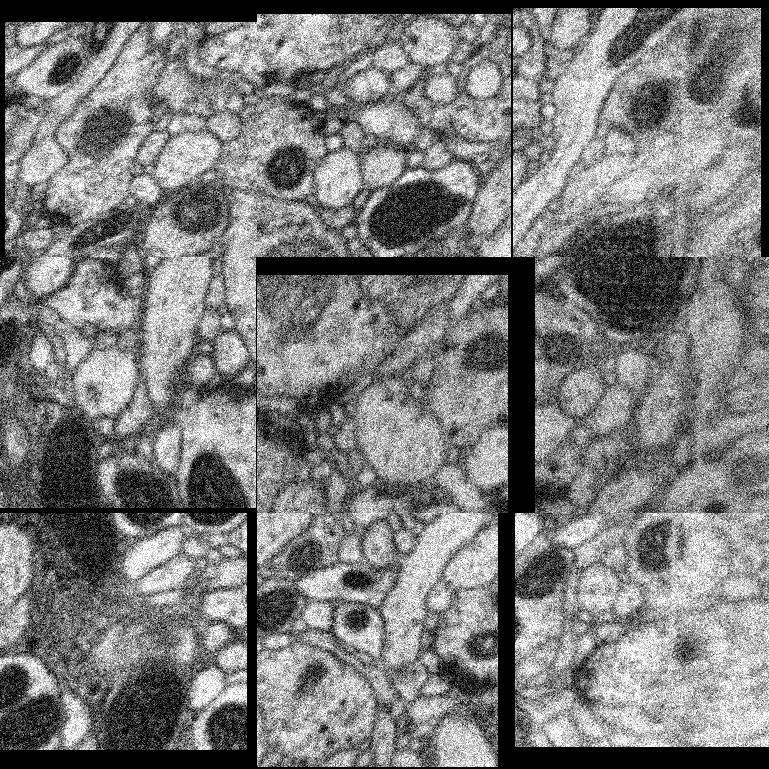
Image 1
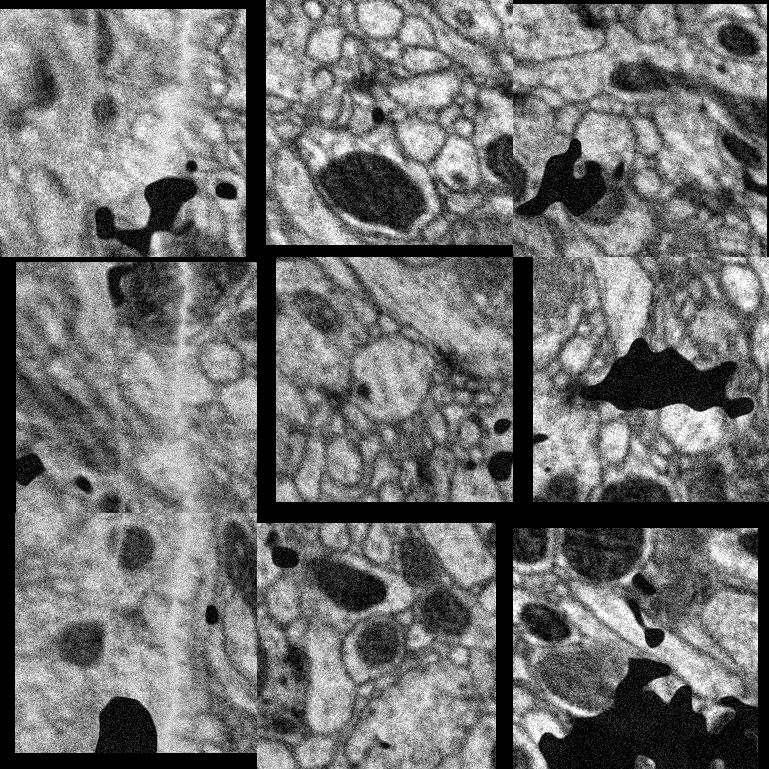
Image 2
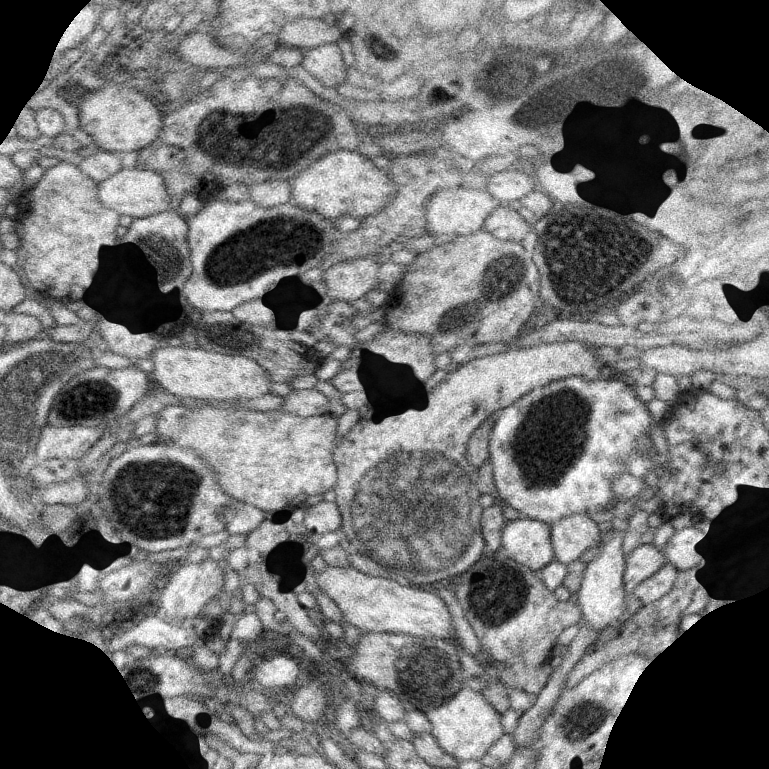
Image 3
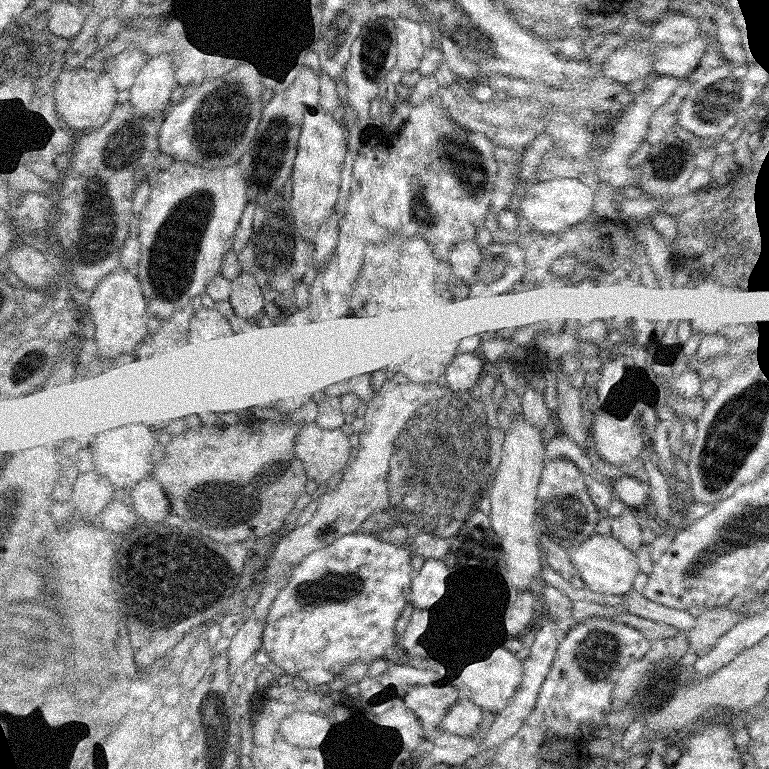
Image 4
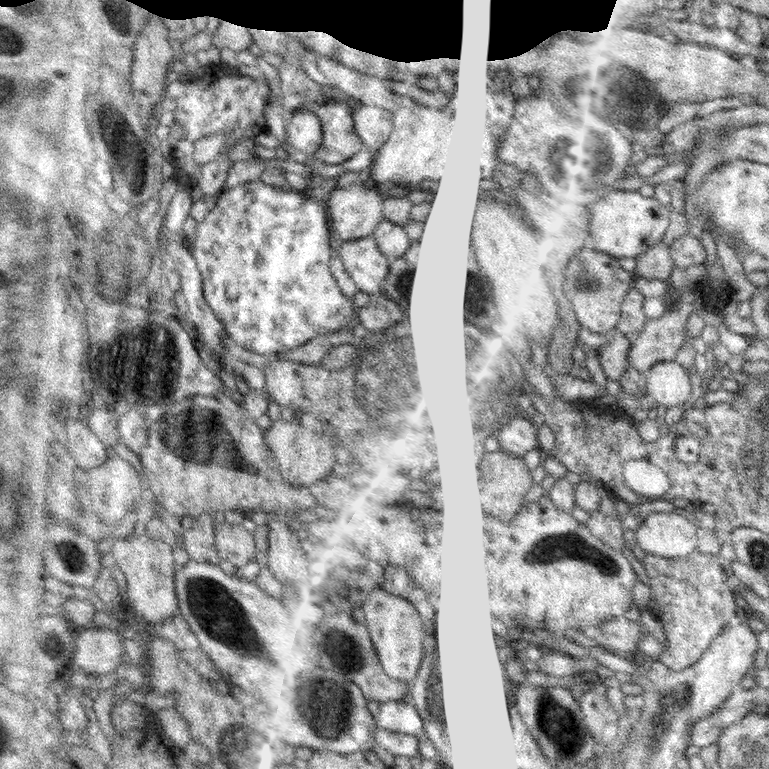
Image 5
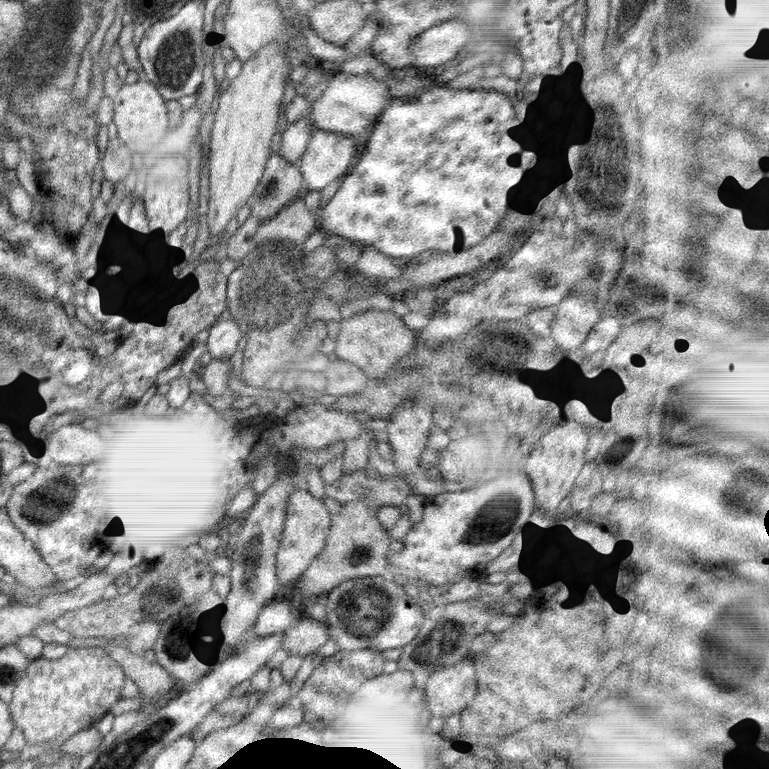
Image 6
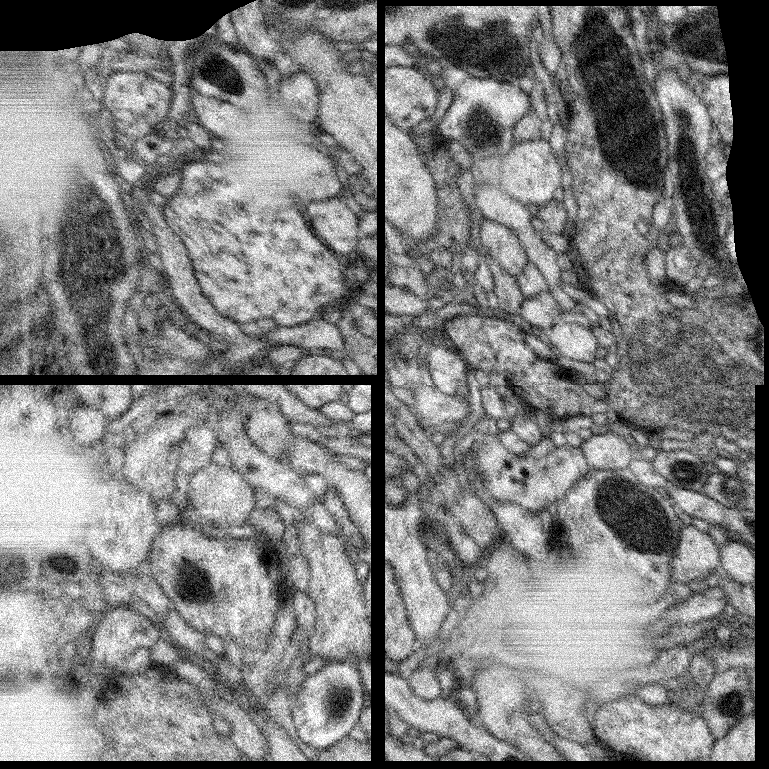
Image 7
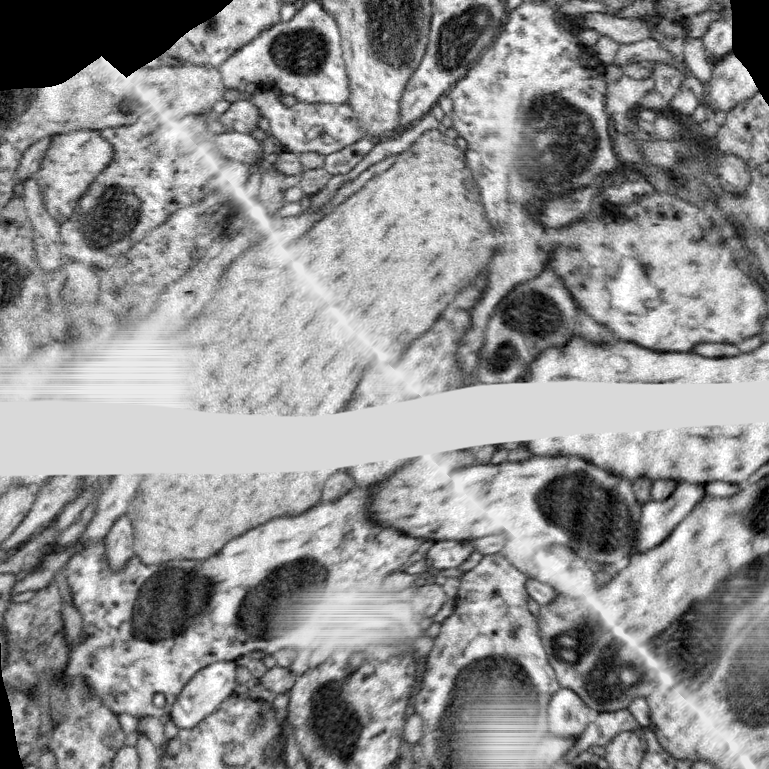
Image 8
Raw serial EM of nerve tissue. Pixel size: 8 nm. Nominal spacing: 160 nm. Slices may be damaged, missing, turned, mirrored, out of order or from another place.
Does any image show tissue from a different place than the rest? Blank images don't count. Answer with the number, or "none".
8

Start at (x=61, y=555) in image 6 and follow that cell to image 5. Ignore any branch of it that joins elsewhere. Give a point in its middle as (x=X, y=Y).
(x=695, y=600)

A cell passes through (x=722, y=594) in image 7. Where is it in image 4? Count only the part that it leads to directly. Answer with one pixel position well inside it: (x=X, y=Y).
(x=679, y=60)

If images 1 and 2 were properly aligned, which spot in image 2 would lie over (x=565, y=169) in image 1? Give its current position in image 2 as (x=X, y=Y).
(x=203, y=153)

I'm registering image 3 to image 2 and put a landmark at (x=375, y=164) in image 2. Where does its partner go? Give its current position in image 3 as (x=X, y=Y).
(x=561, y=466)

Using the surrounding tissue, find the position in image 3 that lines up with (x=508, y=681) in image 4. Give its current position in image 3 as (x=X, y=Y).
(x=611, y=626)

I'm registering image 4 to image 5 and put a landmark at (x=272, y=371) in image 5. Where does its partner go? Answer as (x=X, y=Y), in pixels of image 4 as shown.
(x=324, y=533)

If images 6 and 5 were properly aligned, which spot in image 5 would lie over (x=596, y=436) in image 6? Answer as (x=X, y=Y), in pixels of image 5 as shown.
(x=99, y=531)

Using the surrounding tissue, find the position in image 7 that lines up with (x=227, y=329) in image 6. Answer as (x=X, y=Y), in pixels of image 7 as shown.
(x=453, y=374)

